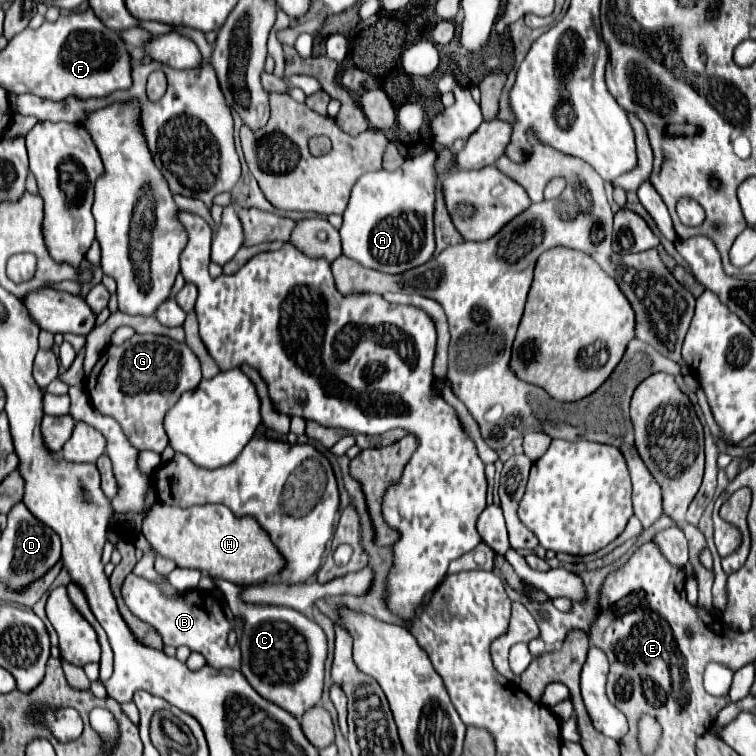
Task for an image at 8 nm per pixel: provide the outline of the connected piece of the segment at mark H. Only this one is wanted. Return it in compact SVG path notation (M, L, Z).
M154 504L142 522L142 534L160 556L174 560L180 568L196 568L210 578L222 578L238 586L276 580L286 568L286 558L272 544L256 518L238 518L230 508L220 504L190 508Z

